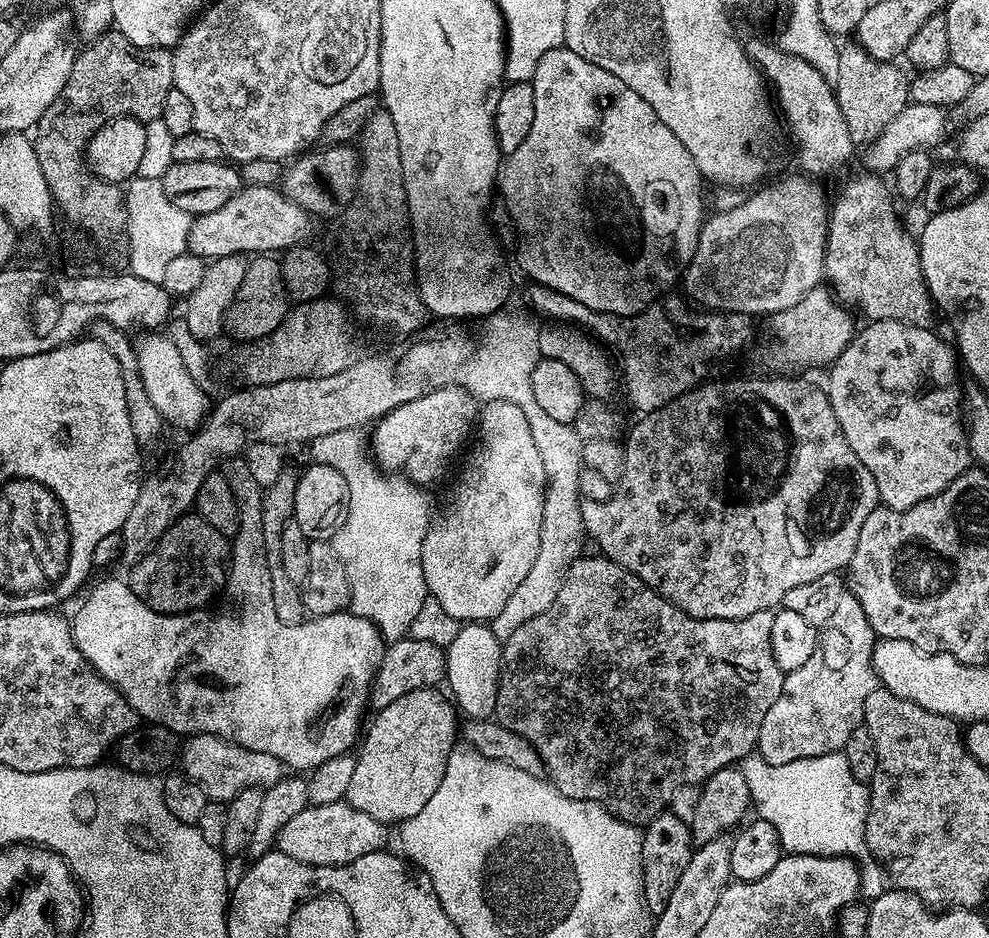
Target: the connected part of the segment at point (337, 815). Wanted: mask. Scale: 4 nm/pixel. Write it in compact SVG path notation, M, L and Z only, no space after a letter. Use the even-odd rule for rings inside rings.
M344 800L309 804L302 814L294 814L294 818L282 826L276 835L274 848L310 866L342 866L354 862L354 858L362 858L362 854L381 851L385 847L384 832L385 825L370 818L370 814L362 814L362 810L354 810L354 806Z

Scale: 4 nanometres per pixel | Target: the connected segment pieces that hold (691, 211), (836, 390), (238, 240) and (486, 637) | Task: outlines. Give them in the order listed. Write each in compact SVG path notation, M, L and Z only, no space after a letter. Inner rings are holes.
M561 46L554 50L546 50L542 58L538 58L538 66L534 70L531 83L534 98L532 108L532 120L530 130L518 150L514 150L506 156L498 177L498 192L502 195L502 203L508 207L519 236L518 253L520 252L520 264L524 267L527 278L533 284L541 284L560 295L565 295L574 302L589 308L591 312L599 312L606 316L637 316L653 303L657 294L664 294L672 283L677 283L678 274L687 268L694 250L698 246L700 228L704 225L706 211L704 212L704 200L706 204L705 185L698 166L694 166L694 158L690 158L690 150L682 146L682 142L654 114L654 106L642 98L622 78L614 78L610 70L602 70L594 62L582 58L582 54L574 54L567 46Z
M874 320L865 323L852 337L846 350L842 350L839 358L827 369L826 391L830 398L830 406L834 406L834 418L838 418L838 426L842 426L842 434L846 434L846 442L850 442L850 450L854 450L854 454L858 454L858 458L862 458L862 466L866 466L866 470L870 470L870 474L874 474L874 482L878 486L880 495L880 504L899 512L910 510L910 506L918 506L918 502L946 490L946 486L950 486L950 482L954 482L954 478L961 476L970 467L968 430L966 416L962 411L962 383L960 384L960 376L956 373L958 356L949 341L947 344L942 337L935 336L932 331L931 327L923 328L901 320Z
M276 186L241 187L230 202L193 219L188 236L187 251L196 256L244 256L245 254L280 254L290 248L303 245L316 232L317 217Z
M465 623L458 630L458 638L448 644L444 653L446 688L455 707L467 719L487 720L495 713L501 663L502 641L493 634L487 623Z

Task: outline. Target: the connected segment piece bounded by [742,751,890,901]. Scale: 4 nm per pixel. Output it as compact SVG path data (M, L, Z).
M843 751L802 758L786 766L770 766L759 755L753 754L743 761L742 771L752 791L755 815L778 830L780 847L785 853L794 856L850 856L860 865L860 890L869 901L889 891L888 869L873 856L866 842L870 792L866 785L854 778L854 774L850 774L850 762L846 762Z

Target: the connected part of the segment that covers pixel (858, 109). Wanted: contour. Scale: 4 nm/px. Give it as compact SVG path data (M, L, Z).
M858 42L839 45L838 78L834 91L839 109L846 120L853 145L867 146L905 109L910 102L909 77L891 60L876 60Z

